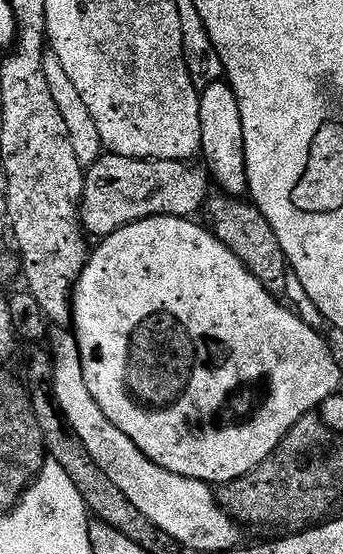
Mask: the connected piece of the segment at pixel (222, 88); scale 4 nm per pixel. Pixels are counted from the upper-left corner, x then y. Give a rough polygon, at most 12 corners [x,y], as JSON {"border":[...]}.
{"border":[[224,80],[200,94],[201,153],[225,195],[247,184],[243,123]]}

